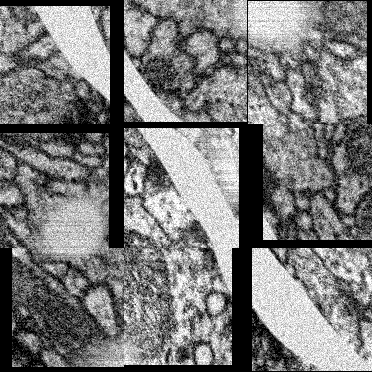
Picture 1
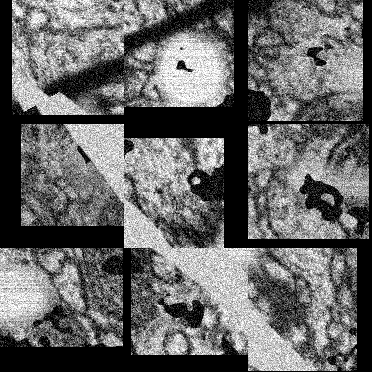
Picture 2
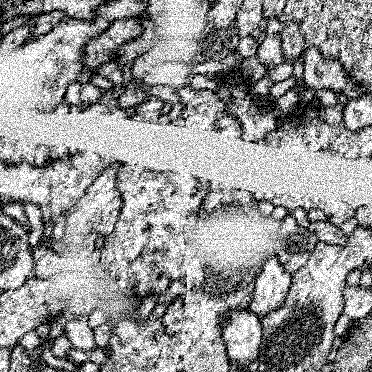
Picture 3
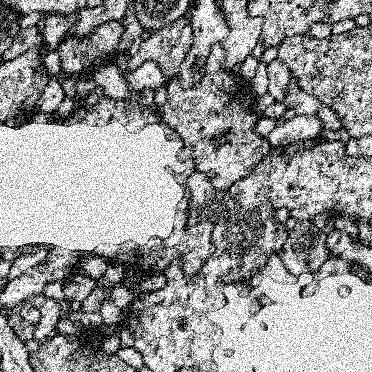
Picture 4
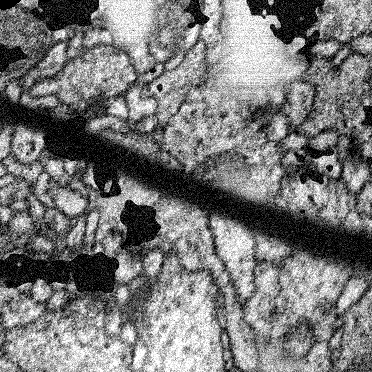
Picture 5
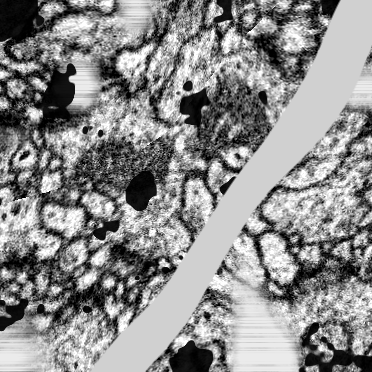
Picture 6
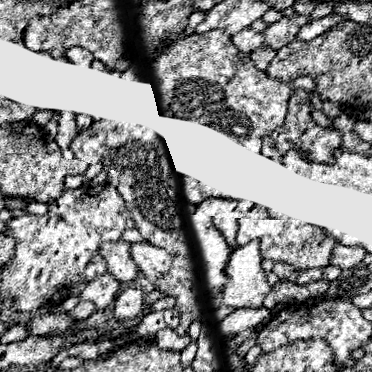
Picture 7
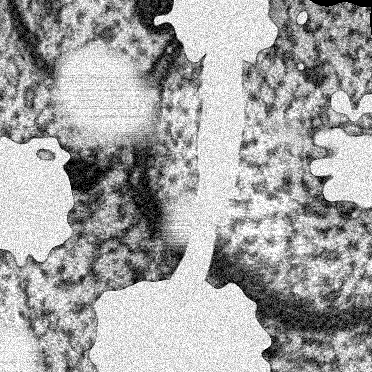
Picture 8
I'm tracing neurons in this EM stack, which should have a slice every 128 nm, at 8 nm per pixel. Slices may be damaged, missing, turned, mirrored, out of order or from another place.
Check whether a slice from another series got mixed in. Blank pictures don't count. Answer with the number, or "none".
8

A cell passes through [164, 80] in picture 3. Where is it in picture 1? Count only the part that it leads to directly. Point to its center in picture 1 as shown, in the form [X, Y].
[201, 45]

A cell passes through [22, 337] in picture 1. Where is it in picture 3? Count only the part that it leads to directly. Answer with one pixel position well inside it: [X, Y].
[360, 302]

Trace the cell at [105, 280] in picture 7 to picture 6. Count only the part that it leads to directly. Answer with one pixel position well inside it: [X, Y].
[42, 278]

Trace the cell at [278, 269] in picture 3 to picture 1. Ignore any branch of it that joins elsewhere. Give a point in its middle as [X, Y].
[99, 303]

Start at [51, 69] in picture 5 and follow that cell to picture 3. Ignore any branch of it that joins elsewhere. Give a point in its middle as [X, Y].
[17, 39]

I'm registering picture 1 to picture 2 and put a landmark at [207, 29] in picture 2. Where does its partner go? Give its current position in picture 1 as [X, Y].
[226, 59]

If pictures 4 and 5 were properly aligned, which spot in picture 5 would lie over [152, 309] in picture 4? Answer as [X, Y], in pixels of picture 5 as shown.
[143, 291]

